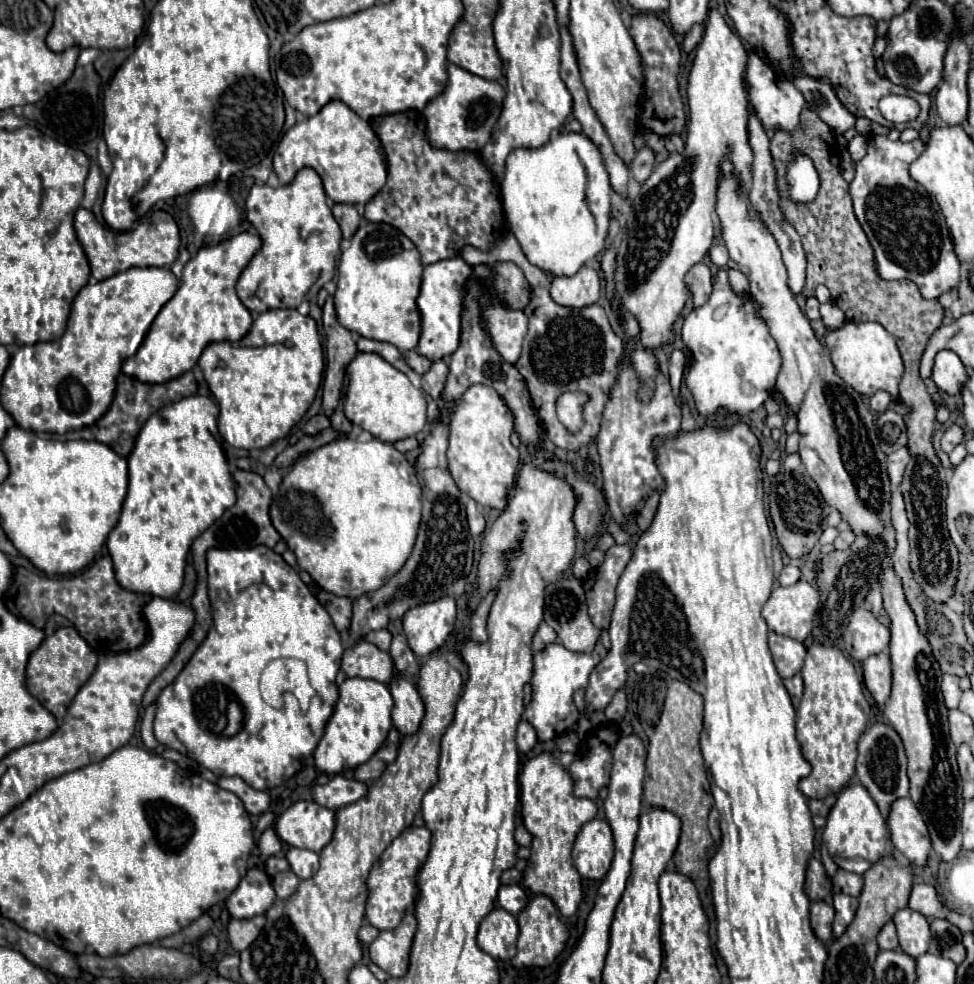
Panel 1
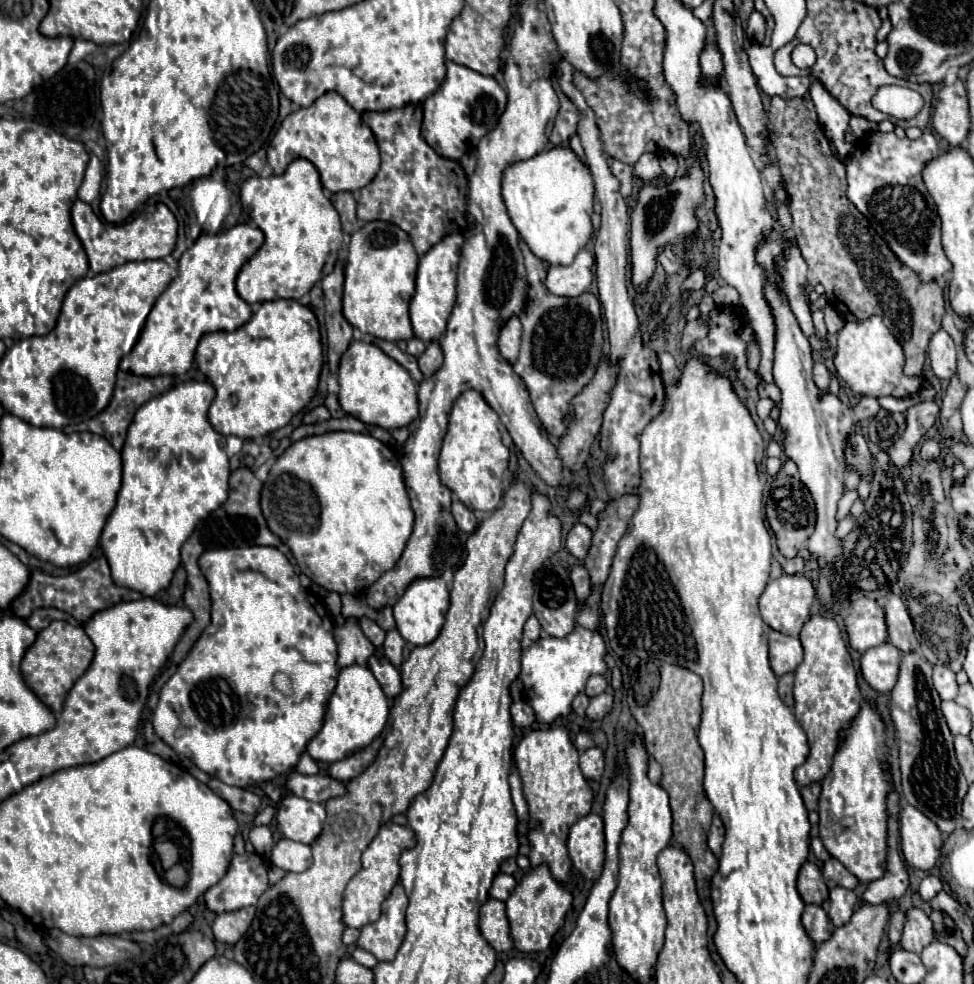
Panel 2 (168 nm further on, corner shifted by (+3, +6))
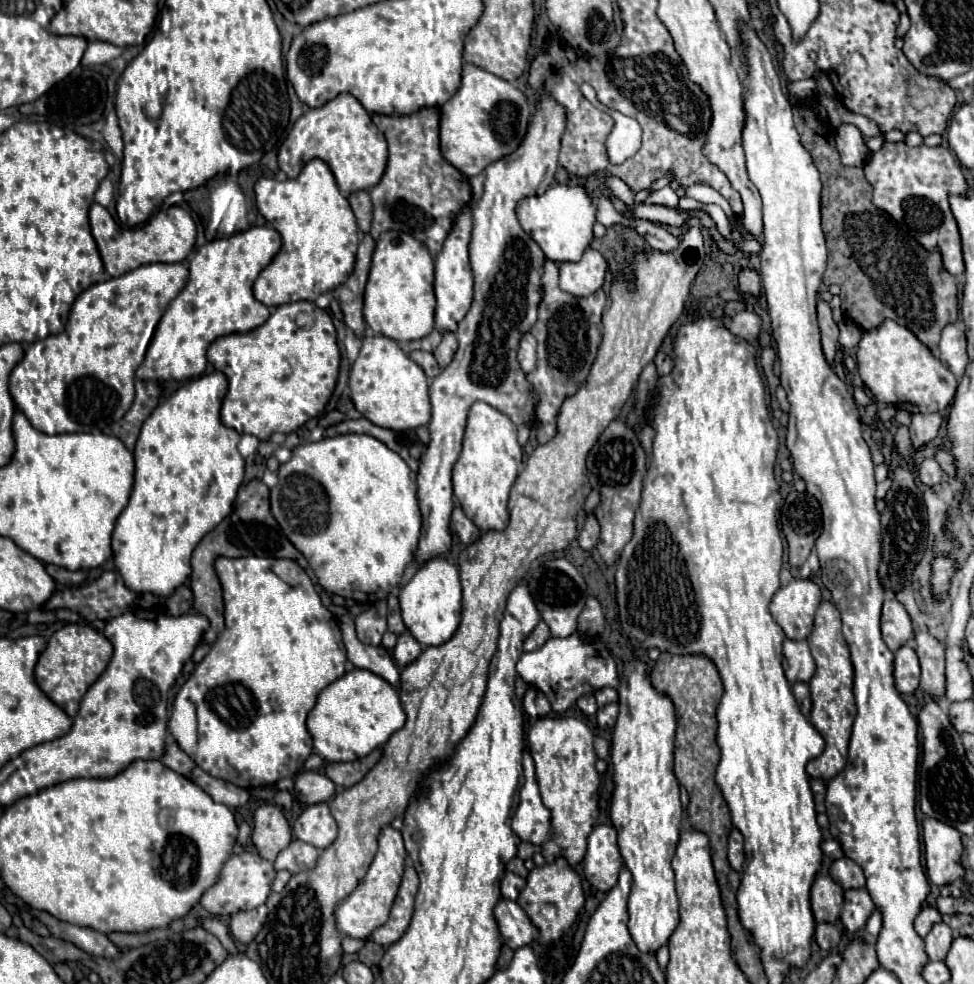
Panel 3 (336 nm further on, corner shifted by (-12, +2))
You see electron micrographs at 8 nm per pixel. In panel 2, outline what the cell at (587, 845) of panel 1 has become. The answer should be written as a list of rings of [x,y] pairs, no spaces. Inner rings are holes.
[[[586,815],[576,821],[568,837],[572,865],[586,877],[596,879],[604,865],[604,821],[600,815]]]

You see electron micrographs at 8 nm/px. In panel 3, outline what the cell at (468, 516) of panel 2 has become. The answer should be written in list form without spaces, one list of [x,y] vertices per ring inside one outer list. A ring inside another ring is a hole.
[[[455,503],[453,515],[451,515],[451,525],[453,525],[455,533],[459,535],[461,543],[465,543],[465,545],[475,543],[481,537],[481,529],[465,515],[465,511],[463,511],[463,507],[459,503]]]

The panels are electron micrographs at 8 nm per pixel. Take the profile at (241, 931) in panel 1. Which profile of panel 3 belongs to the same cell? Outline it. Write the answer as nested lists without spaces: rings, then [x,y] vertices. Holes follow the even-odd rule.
[[[251,909],[251,911],[243,911],[243,913],[235,913],[231,917],[231,937],[237,943],[251,943],[255,939],[255,935],[261,931],[265,923],[265,917],[259,913],[259,909]]]

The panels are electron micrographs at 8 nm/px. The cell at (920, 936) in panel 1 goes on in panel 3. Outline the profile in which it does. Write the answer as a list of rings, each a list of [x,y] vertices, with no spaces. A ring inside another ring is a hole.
[[[935,923],[933,929],[927,933],[925,937],[925,953],[931,961],[943,961],[949,947],[951,947],[953,935],[951,935],[951,927],[947,923]]]

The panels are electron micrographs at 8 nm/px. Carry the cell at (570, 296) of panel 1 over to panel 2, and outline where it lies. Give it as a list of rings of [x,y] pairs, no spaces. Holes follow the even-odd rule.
[[[582,249],[578,251],[578,255],[574,257],[574,261],[570,265],[552,265],[548,269],[548,279],[546,279],[546,287],[550,293],[554,295],[562,295],[562,297],[578,297],[580,293],[588,291],[594,273],[594,257]]]

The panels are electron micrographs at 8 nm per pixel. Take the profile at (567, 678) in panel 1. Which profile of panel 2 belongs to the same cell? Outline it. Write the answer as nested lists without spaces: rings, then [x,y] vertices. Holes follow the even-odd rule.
[[[576,625],[570,633],[570,641],[542,633],[536,643],[524,649],[520,657],[520,681],[524,685],[526,701],[536,713],[536,721],[550,725],[554,719],[568,715],[572,709],[572,699],[584,689],[586,679],[590,675],[604,675],[608,671],[604,655],[606,645],[602,635],[580,625]]]

